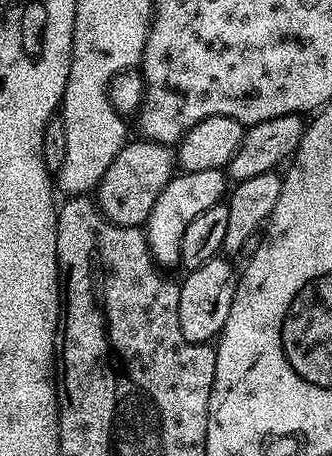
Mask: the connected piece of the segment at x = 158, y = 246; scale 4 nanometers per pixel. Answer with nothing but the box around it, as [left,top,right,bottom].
[143,169,227,263]

